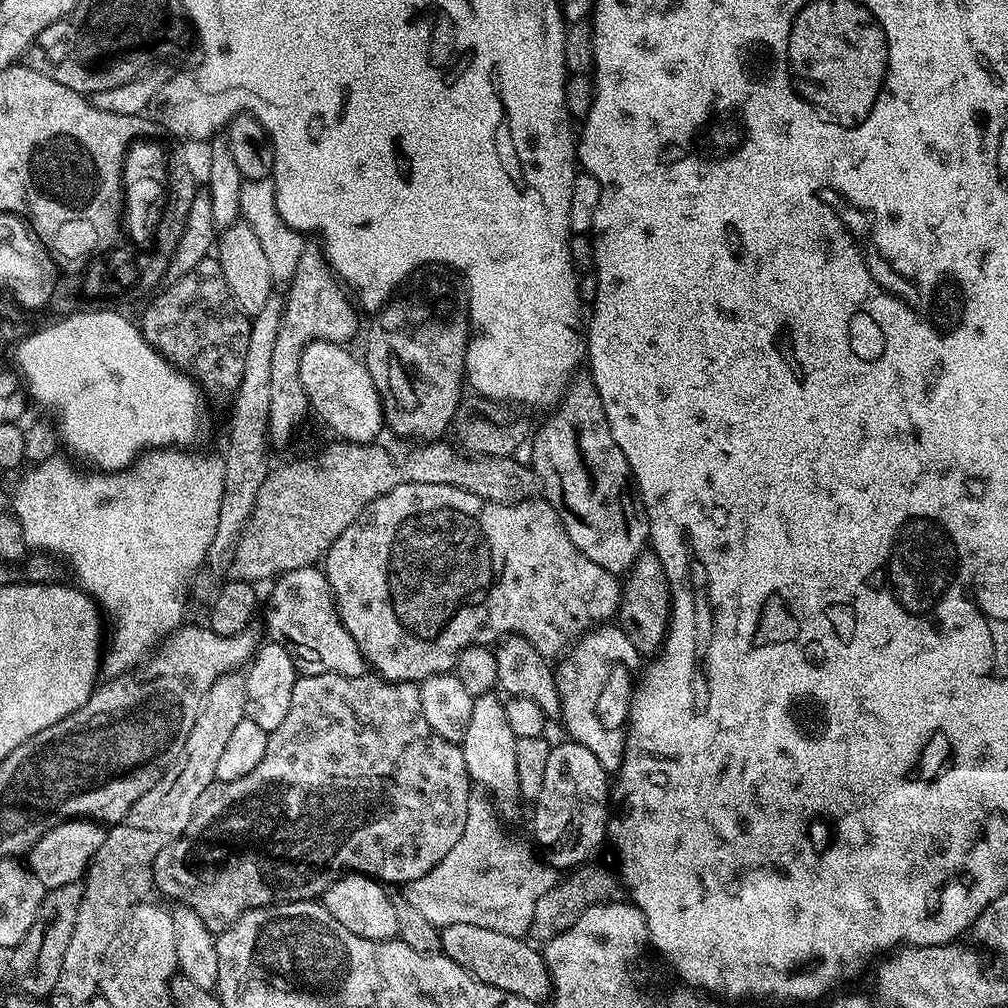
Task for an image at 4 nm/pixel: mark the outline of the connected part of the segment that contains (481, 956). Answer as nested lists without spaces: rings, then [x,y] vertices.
[[[452,923],[450,927],[441,929],[440,933],[443,955],[462,966],[474,978],[498,990],[518,994],[518,998],[543,1002],[551,997],[552,983],[543,953],[538,948],[532,948],[529,941],[470,923]]]

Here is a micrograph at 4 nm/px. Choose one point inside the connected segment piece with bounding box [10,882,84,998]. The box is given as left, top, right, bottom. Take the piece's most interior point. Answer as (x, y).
(36, 962)

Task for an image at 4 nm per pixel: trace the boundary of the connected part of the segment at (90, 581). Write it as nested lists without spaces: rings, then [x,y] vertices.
[[[154,448],[141,454],[134,463],[123,472],[101,472],[99,470],[84,470],[79,472],[72,468],[71,459],[63,460],[60,454],[55,454],[41,464],[33,464],[29,472],[20,480],[20,485],[14,491],[14,503],[18,522],[22,522],[22,534],[29,549],[39,550],[44,554],[64,556],[66,563],[72,567],[76,575],[75,583],[80,591],[89,593],[97,605],[112,619],[116,633],[112,636],[112,648],[128,663],[135,665],[141,659],[140,652],[147,653],[154,645],[164,639],[168,633],[181,627],[184,616],[184,595],[188,592],[188,579],[196,572],[196,567],[205,563],[208,547],[214,538],[214,530],[218,526],[218,506],[222,502],[222,486],[224,485],[224,462],[217,456],[190,456],[186,450],[171,448]]]

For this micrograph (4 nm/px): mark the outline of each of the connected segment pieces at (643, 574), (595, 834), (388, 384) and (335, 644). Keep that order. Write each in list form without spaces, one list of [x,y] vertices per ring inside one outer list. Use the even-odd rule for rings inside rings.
[[[645,550],[623,577],[618,627],[626,634],[626,638],[630,638],[630,642],[634,642],[634,650],[638,650],[641,657],[652,658],[664,645],[664,638],[668,635],[668,620],[671,616],[672,595],[664,567],[656,552]]]
[[[571,738],[565,741],[565,744],[552,744],[542,781],[542,794],[538,794],[534,801],[536,813],[532,816],[532,836],[536,839],[535,847],[553,868],[575,870],[593,859],[592,851],[603,840],[605,843],[609,835],[610,774],[602,762],[598,762],[598,758],[586,750],[586,746]]]
[[[451,271],[437,272],[440,273],[430,277],[417,292],[404,297],[401,295],[375,313],[373,320],[376,321],[368,328],[368,341],[362,351],[364,365],[370,370],[370,378],[374,378],[374,386],[378,386],[387,431],[412,440],[408,442],[441,439],[445,435],[444,431],[448,432],[453,427],[456,411],[466,392],[464,359],[470,339],[468,301],[457,277]]]
[[[319,567],[281,572],[272,586],[272,593],[268,596],[268,632],[272,635],[269,637],[292,655],[297,673],[306,676],[331,672],[347,676],[365,675],[364,655],[350,630],[346,630],[340,620],[330,582]]]

